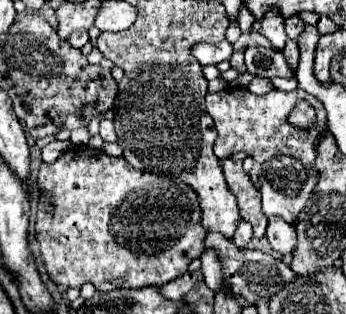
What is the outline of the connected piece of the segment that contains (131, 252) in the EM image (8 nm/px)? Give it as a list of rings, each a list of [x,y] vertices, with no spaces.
[[[72,146],[56,162],[40,166],[38,186],[40,186],[40,190],[44,190],[46,198],[50,198],[50,202],[56,204],[56,208],[54,208],[54,212],[50,216],[48,216],[48,212],[44,208],[40,208],[38,210],[38,220],[36,220],[36,234],[38,234],[44,266],[48,270],[48,274],[50,274],[50,280],[56,282],[56,284],[82,286],[84,282],[92,282],[98,292],[112,292],[112,290],[120,290],[120,288],[162,286],[162,284],[182,276],[188,270],[188,264],[192,260],[200,258],[200,254],[204,252],[204,238],[206,238],[208,232],[204,230],[204,226],[200,226],[200,202],[196,198],[196,192],[192,192],[188,184],[176,182],[174,178],[164,178],[164,176],[152,174],[152,172],[136,170],[122,156],[114,158],[114,156],[108,156],[104,150],[94,150],[90,146]]]

